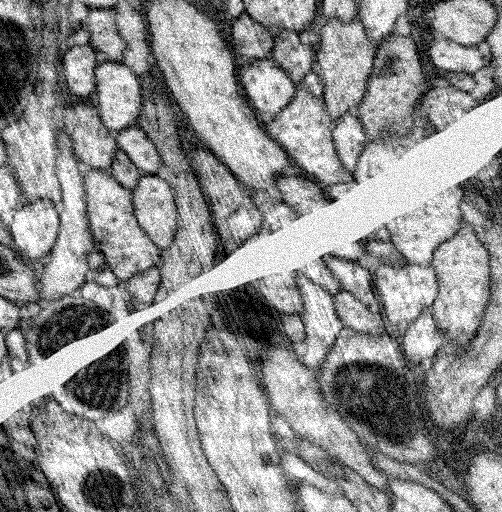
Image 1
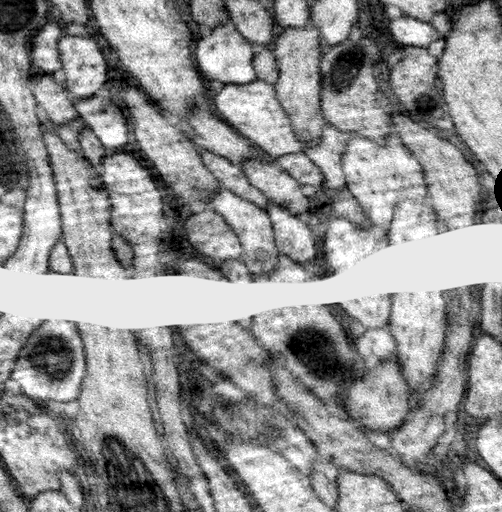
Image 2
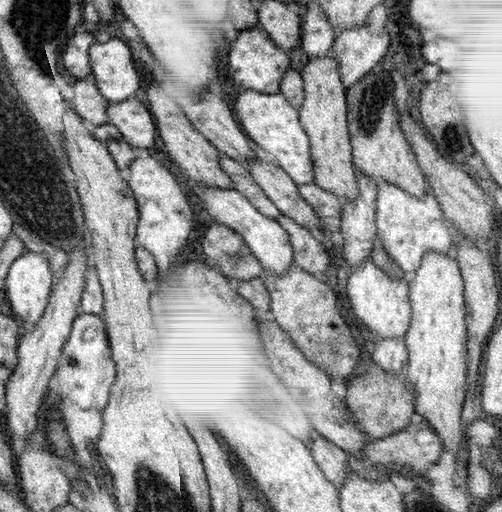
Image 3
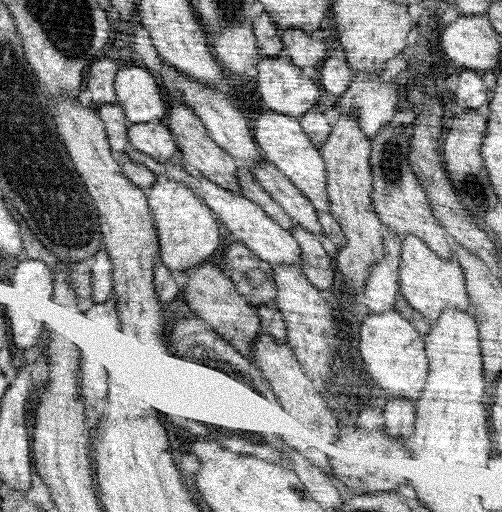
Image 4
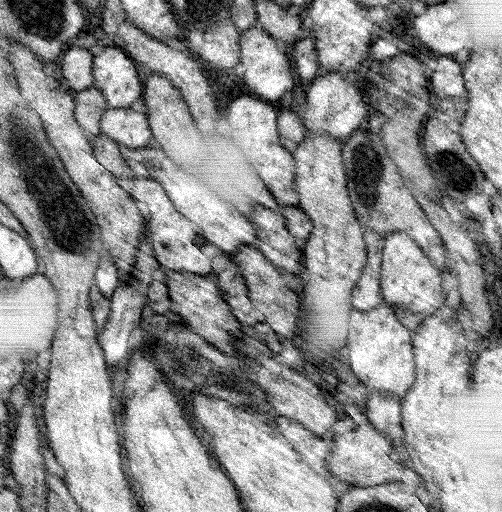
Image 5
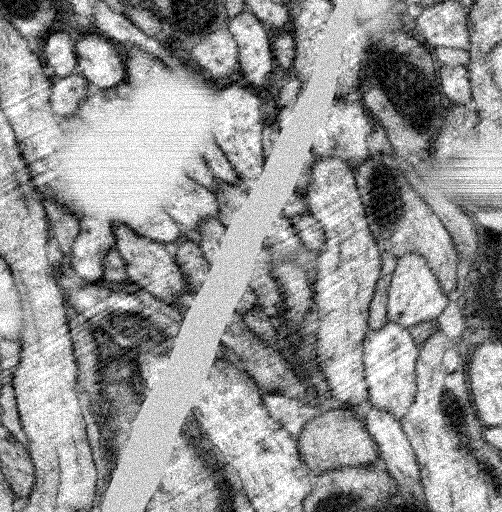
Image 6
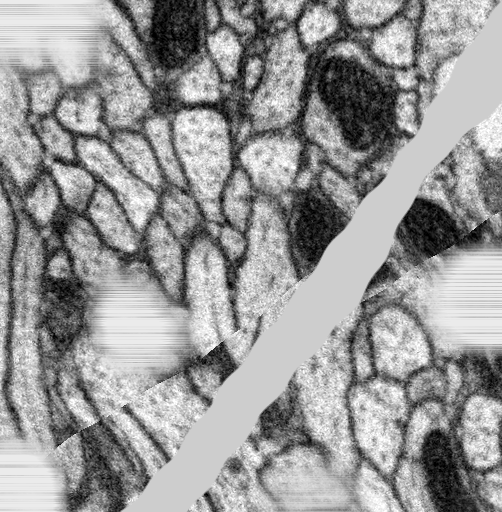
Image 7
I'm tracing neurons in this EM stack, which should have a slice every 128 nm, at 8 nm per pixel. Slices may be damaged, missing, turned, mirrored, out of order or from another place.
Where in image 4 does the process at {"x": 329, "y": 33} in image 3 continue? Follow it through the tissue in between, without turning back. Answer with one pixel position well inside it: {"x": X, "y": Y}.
{"x": 337, "y": 77}

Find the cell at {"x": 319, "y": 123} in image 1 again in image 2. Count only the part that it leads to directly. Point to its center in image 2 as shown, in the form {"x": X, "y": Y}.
{"x": 252, "y": 108}

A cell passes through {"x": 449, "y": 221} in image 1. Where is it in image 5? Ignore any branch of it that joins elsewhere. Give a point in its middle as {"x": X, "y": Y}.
{"x": 409, "y": 278}

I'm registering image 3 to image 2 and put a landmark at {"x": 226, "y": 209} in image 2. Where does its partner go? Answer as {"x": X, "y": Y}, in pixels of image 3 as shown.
{"x": 254, "y": 225}

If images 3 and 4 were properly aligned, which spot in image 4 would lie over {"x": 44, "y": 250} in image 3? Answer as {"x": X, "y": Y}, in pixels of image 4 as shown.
{"x": 54, "y": 248}

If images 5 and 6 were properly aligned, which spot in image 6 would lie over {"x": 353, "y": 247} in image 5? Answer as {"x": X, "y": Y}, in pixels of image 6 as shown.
{"x": 372, "y": 254}

